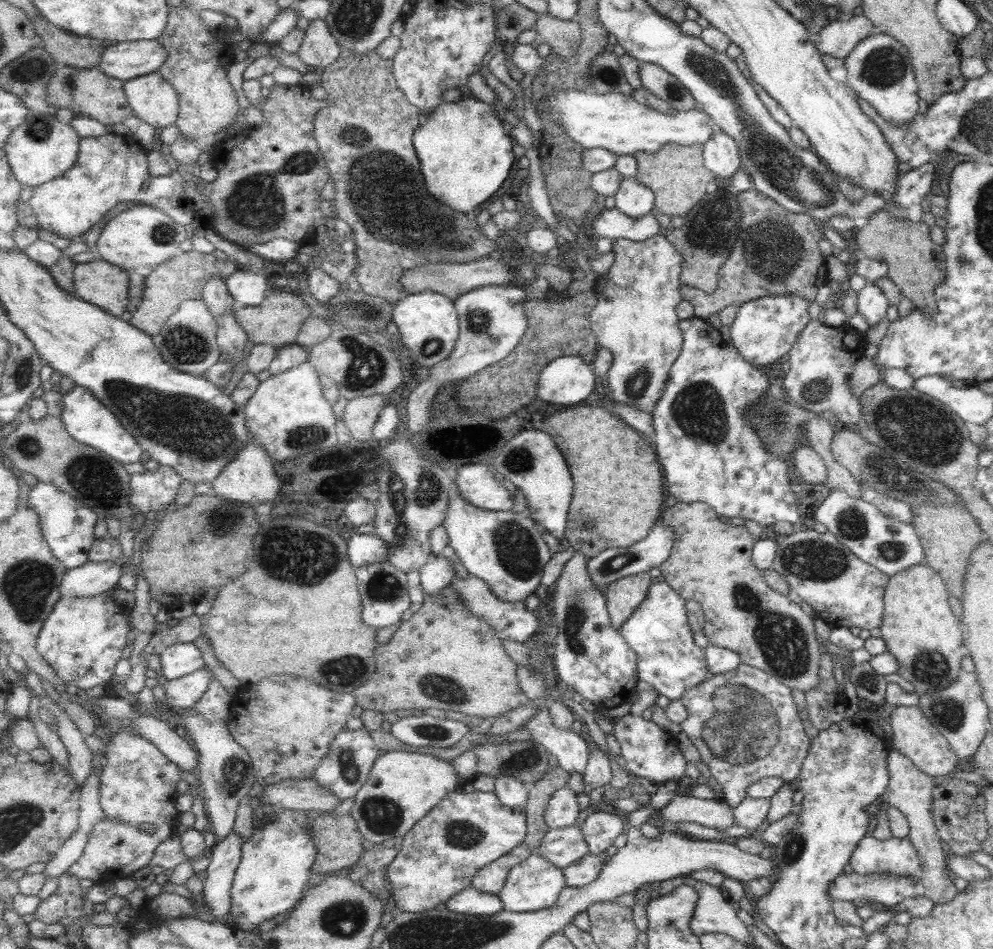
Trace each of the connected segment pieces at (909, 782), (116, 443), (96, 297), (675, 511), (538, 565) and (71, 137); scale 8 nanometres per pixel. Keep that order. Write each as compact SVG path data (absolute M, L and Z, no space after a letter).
M891 748L886 758L887 767L887 788L882 794L882 799L889 806L897 808L908 822L908 835L906 838L911 842L917 858L919 858L919 873L916 881L925 890L923 897L929 898L934 904L943 904L951 901L958 891L954 884L947 878L947 867L943 857L942 840L937 835L935 823L931 819L931 790L935 786L935 779L919 771L911 764L907 756Z
M75 385L63 396L62 401L64 407L61 413L62 422L71 436L123 464L141 463L144 451L142 444L139 444L134 434L91 392L91 389Z
M99 257L77 264L76 294L120 317L133 305L129 272Z
M678 501L664 510L661 520L678 534L678 542L669 560L658 567L661 577L684 599L699 603L705 620L702 632L708 644L732 650L739 655L741 663L753 665L771 674L780 684L787 685L790 689L803 693L813 689L818 682L817 663L823 648L813 630L813 618L801 611L798 601L792 596L779 594L765 584L761 571L755 568L753 560L749 560L757 539L744 526L721 522L710 505L697 501Z
M460 491L451 496L442 526L458 560L471 575L483 577L493 593L505 601L524 601L541 584L543 568L551 560L551 548L539 532L535 519L526 512L494 511L467 501Z
M30 109L30 112L23 124L11 133L6 151L15 177L22 185L37 188L58 179L65 171L75 166L82 136L71 123L61 122L53 113L33 109Z

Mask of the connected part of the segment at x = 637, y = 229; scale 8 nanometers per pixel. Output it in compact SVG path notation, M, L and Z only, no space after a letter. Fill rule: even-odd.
M616 206L605 209L593 220L589 233L609 239L624 238L641 242L661 232L661 224L655 218L656 212L642 217L631 217Z

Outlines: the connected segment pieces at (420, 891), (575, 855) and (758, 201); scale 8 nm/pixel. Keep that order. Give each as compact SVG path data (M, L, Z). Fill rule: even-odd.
M495 791L472 793L451 792L429 815L424 816L404 836L403 848L389 866L387 876L392 885L396 910L423 913L446 904L459 892L472 886L479 870L495 863L526 839L528 832L526 809L514 809L500 799Z
M570 826L550 829L543 838L537 854L554 862L558 868L565 869L591 853L589 843L585 840L582 827Z
M752 187L738 192L734 200L741 208L739 235L733 253L718 272L718 288L705 294L682 284L683 300L692 304L695 317L705 319L727 305L739 306L763 296L795 294L805 302L813 302L817 288L828 282L824 260L817 248L822 224L807 214L789 212Z

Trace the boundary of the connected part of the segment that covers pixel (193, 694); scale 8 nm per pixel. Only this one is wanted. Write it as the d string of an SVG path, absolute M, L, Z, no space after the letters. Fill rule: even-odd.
M205 667L176 680L169 680L165 688L167 705L173 707L193 707L197 701L209 690L209 686L216 680L215 674Z

